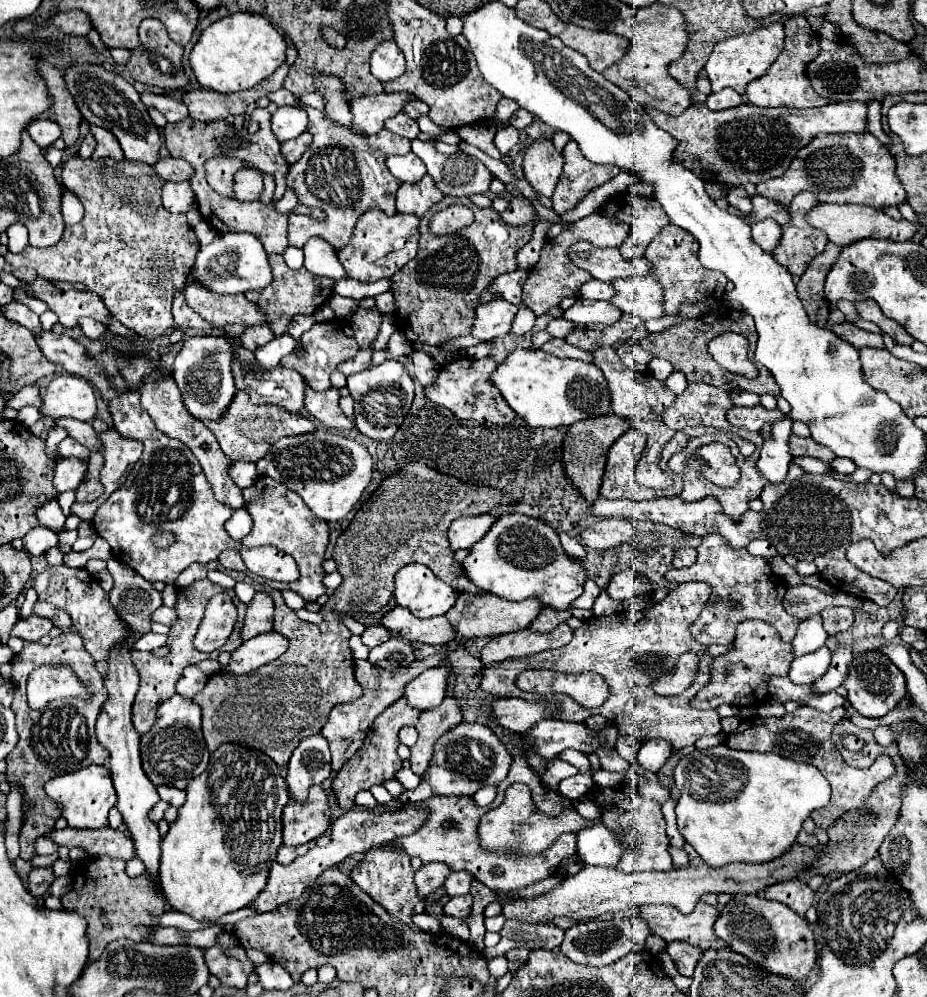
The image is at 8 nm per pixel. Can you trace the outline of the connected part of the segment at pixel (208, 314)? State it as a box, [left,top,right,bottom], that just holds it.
[184,277,268,325]

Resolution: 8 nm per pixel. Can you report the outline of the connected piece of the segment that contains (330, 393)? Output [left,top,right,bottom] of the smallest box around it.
[304,385,354,429]

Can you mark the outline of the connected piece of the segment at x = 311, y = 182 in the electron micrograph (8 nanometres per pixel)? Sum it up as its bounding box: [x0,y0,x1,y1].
[288,107,410,249]

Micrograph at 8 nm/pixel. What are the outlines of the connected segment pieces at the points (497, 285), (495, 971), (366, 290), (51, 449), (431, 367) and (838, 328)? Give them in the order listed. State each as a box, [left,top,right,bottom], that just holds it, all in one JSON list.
[[482,269,528,307],[488,957,508,979],[334,279,390,299],[46,427,68,460],[412,351,438,387],[832,323,884,349]]

